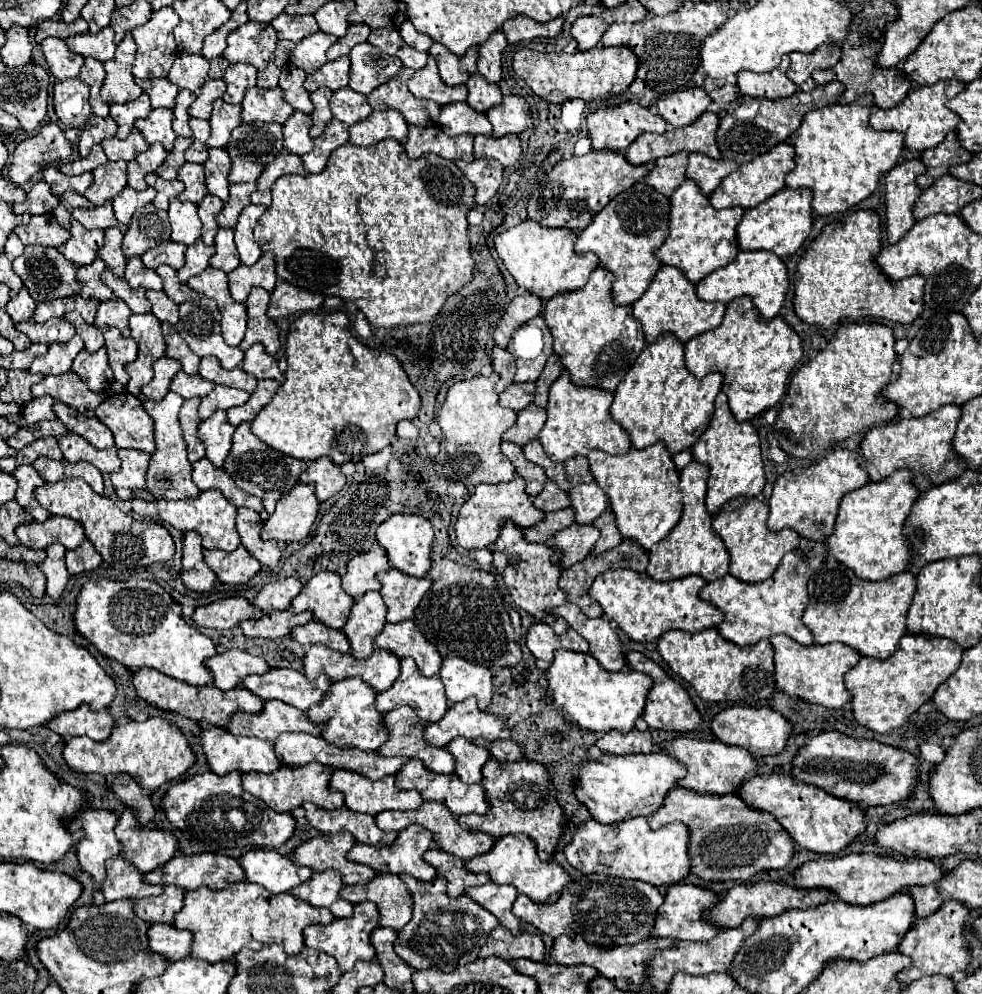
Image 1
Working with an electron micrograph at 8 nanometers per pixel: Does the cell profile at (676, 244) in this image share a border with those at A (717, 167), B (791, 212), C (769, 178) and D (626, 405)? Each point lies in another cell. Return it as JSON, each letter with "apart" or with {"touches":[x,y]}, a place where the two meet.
{"A":{"touches":[698,186]},"B":{"touches":[737,225]},"C":{"touches":[723,207]},"D":"apart"}

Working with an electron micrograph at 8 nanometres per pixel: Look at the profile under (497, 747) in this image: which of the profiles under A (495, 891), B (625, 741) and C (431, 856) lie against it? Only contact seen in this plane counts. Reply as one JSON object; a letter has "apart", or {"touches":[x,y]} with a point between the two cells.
{"A":"apart","B":"apart","C":"apart"}

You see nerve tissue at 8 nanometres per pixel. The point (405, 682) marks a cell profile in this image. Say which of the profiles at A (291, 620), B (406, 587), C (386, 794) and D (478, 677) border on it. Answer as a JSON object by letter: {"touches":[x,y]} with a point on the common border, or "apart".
{"A":"apart","B":"apart","C":"apart","D":{"touches":[444,689]}}

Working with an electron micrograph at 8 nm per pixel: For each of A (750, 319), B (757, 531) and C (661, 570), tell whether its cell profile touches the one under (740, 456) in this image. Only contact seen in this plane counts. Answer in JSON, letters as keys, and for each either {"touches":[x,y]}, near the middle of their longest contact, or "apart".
{"A":{"touches":[731,410]},"B":{"touches":[733,498]},"C":{"touches":[706,485]}}

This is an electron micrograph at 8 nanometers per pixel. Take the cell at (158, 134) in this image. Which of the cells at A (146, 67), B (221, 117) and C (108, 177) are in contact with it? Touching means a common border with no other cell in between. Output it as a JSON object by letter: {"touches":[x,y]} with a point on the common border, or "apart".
{"A":"apart","B":"apart","C":"apart"}

